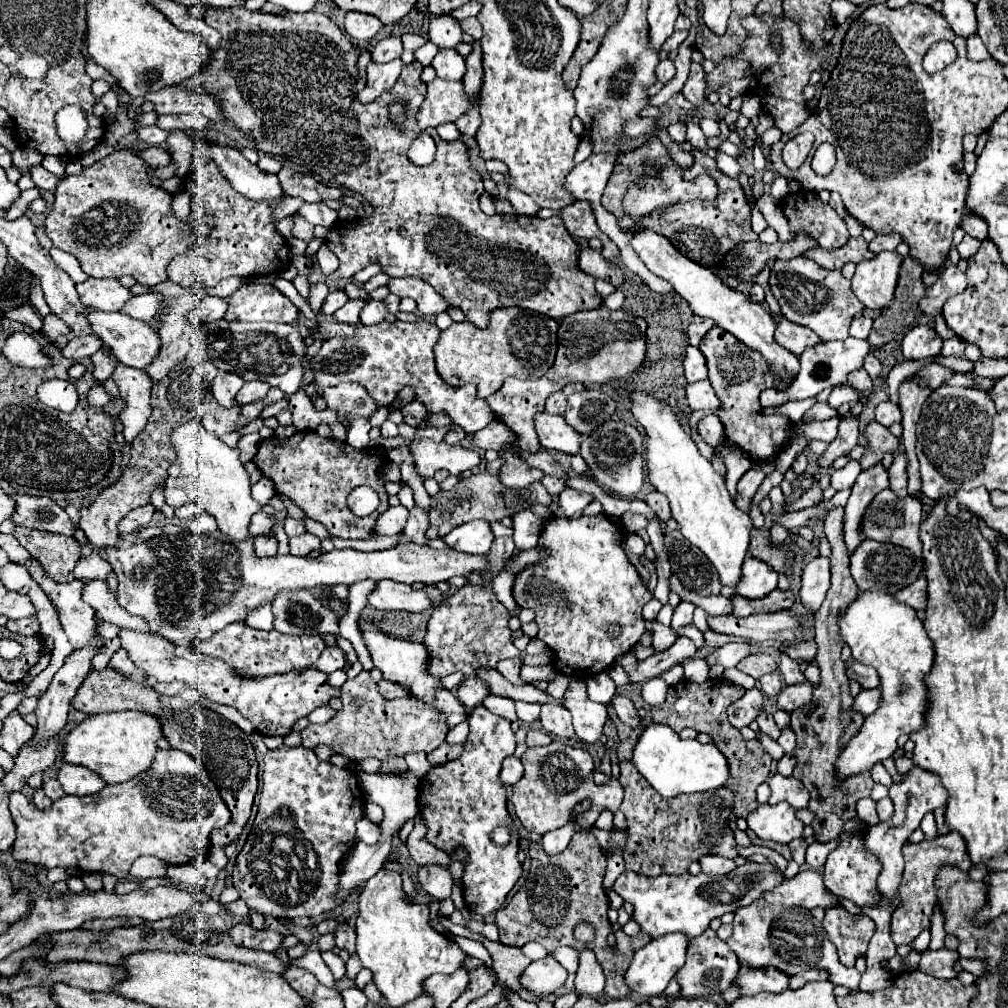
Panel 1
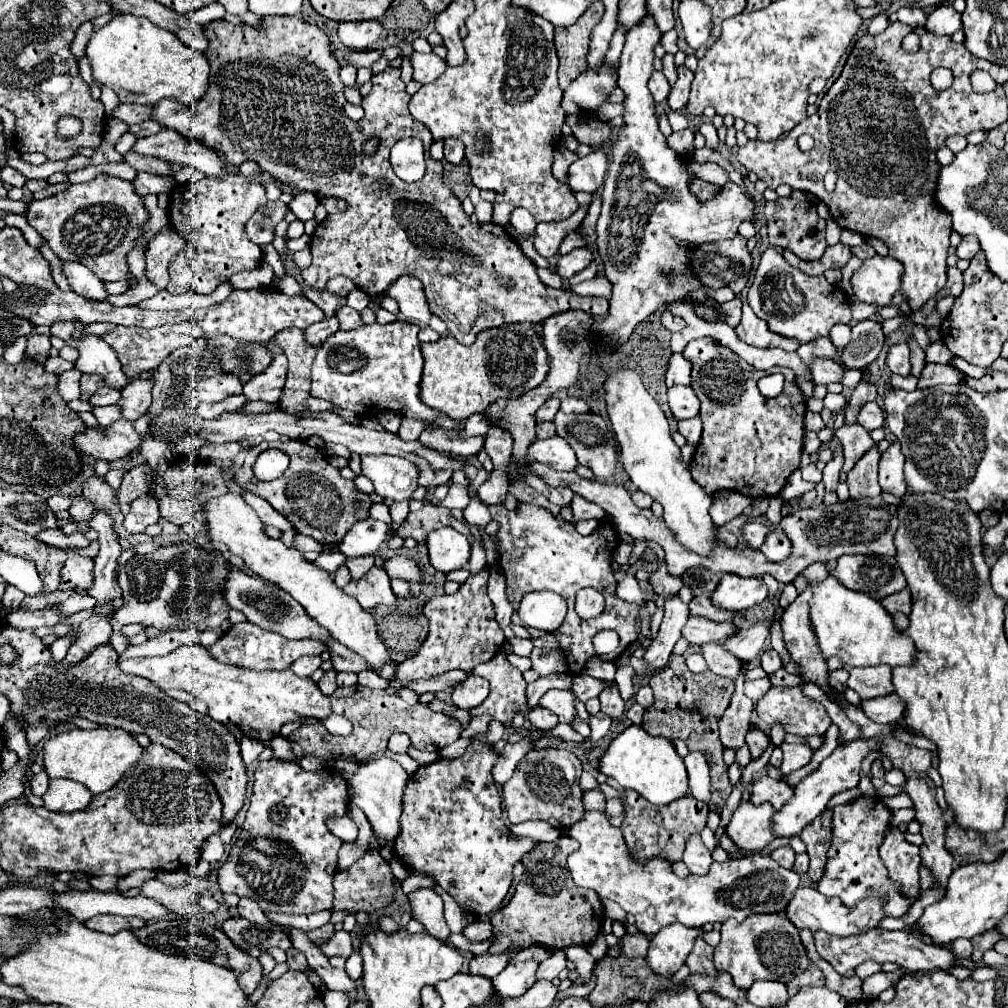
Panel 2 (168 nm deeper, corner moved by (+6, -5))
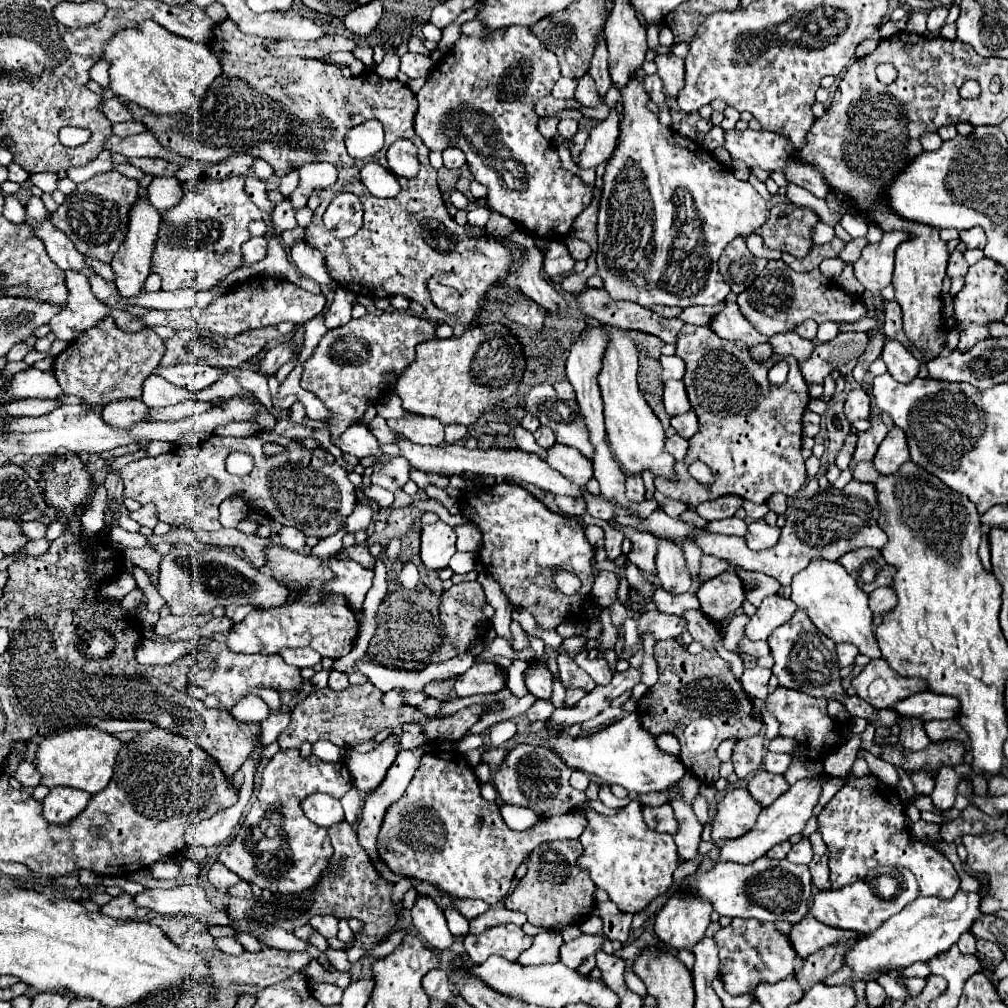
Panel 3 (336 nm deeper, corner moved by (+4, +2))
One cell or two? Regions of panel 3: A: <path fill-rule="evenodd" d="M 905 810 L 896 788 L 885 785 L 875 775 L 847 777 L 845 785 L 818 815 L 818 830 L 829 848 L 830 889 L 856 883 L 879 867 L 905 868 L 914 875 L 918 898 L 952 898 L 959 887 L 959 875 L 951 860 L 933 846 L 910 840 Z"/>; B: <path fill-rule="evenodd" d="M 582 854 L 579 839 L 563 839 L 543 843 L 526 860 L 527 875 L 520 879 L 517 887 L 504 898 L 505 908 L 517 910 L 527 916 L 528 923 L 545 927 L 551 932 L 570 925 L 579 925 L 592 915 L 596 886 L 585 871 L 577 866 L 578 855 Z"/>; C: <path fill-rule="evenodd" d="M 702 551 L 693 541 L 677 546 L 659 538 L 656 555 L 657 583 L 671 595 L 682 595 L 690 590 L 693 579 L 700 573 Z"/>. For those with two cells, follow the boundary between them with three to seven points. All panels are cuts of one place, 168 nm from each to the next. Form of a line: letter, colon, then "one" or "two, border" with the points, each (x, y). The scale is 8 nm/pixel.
A: one
B: one
C: two, border (682, 546), (681, 550), (685, 566), (691, 580)

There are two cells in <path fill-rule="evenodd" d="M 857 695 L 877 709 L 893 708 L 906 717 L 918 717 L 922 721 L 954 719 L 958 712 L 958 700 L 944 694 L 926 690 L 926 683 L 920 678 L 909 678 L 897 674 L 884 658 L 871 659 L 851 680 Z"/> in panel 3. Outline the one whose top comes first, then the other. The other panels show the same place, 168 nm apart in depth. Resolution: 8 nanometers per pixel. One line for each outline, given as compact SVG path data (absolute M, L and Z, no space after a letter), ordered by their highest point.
M884 658L871 659L851 680L857 695L877 709L892 708L913 693L926 690L920 678L897 674Z
M925 690L897 701L892 708L901 716L918 717L922 721L946 720L954 719L958 712L958 700Z

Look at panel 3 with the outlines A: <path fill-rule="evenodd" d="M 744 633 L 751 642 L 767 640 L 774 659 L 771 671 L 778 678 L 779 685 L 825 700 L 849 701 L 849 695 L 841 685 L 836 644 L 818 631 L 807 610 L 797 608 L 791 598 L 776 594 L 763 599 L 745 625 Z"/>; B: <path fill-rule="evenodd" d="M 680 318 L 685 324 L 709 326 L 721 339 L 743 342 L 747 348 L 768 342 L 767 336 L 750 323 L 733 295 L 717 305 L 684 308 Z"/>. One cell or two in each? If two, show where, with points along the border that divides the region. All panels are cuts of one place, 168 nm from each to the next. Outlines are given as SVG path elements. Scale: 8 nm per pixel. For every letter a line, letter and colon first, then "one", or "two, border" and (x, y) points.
A: two, border (798, 608), (791, 618), (778, 626), (765, 639)
B: two, border (726, 299), (726, 304), (707, 325)

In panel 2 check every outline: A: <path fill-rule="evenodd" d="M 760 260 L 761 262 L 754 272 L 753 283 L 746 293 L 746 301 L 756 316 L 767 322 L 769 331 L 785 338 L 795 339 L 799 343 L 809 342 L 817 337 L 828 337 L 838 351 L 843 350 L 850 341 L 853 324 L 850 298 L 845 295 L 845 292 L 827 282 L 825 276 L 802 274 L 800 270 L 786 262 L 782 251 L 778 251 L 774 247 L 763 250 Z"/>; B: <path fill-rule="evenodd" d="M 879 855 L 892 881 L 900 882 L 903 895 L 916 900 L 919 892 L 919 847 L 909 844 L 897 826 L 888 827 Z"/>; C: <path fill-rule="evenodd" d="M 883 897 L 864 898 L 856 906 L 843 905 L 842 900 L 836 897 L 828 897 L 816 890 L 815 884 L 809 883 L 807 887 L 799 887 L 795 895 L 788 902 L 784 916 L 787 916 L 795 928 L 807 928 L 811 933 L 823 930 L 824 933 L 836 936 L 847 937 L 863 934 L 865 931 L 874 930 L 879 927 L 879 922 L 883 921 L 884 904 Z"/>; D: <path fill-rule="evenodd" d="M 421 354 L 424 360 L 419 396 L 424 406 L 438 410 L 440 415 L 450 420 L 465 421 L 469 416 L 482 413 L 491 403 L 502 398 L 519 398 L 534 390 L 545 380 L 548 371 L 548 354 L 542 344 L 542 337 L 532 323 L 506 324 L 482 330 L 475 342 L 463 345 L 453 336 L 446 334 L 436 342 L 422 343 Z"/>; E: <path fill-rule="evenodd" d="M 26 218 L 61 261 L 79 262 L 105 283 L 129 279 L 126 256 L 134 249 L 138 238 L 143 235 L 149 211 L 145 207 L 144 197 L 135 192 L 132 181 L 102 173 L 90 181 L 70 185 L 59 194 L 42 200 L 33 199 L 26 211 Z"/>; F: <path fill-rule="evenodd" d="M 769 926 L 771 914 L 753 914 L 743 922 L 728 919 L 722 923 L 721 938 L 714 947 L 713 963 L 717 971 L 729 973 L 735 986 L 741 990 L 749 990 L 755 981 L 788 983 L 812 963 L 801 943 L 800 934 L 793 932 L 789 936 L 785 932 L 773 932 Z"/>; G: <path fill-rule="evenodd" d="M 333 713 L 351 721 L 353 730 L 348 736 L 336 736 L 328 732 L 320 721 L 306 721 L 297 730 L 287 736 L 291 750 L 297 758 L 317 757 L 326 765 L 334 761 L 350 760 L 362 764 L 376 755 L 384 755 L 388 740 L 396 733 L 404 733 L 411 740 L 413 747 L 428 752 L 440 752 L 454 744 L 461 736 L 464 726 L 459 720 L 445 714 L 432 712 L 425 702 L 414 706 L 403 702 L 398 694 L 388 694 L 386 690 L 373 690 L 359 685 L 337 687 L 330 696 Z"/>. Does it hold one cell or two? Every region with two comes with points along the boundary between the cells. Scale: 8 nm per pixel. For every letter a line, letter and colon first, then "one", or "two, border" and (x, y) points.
A: two, border (851, 324), (836, 324), (829, 331), (828, 336)
B: one
C: one
D: one
E: one
F: one
G: one

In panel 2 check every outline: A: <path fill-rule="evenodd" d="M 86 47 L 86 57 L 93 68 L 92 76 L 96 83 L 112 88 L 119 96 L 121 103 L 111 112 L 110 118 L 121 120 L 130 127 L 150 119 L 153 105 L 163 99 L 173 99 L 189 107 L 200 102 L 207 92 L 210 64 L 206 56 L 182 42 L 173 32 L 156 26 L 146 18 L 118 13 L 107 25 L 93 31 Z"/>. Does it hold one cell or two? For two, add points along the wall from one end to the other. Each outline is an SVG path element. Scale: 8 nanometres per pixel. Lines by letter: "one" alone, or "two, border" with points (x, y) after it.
A: two, border (121, 103), (135, 102), (152, 105)

